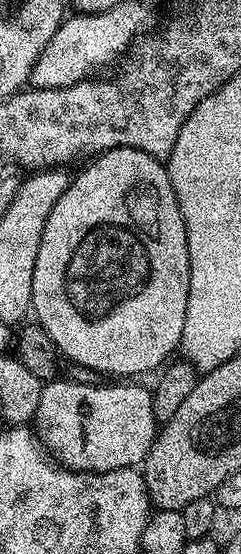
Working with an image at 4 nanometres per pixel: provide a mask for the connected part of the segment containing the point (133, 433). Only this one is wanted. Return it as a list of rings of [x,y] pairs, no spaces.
[[[56,378],[44,383],[41,390],[41,400],[37,402],[33,421],[33,432],[38,443],[45,449],[46,455],[56,465],[70,468],[72,472],[108,472],[142,465],[157,435],[151,392],[143,389],[139,382],[81,385],[66,378]]]

